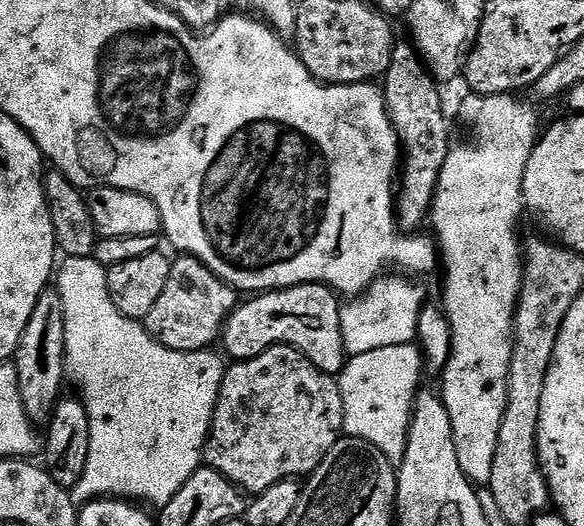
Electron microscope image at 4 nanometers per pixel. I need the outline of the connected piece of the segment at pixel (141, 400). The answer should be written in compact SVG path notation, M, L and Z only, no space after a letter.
M93 256L66 257L63 262L56 273L56 288L58 294L64 299L64 311L66 312L66 375L69 384L72 383L78 388L77 396L84 403L90 420L88 467L82 476L80 493L83 493L83 498L86 499L93 498L95 495L109 494L114 499L129 499L134 503L145 503L147 506L155 505L155 507L172 503L176 491L180 491L180 487L184 487L184 483L188 483L191 475L203 464L206 439L210 435L210 425L214 421L214 408L222 386L223 358L221 356L218 358L210 349L201 349L195 353L181 353L164 347L151 333L146 332L145 324L128 319L124 315L120 315L120 311L116 311L116 303L112 303L112 299L108 295L107 266L95 261Z

